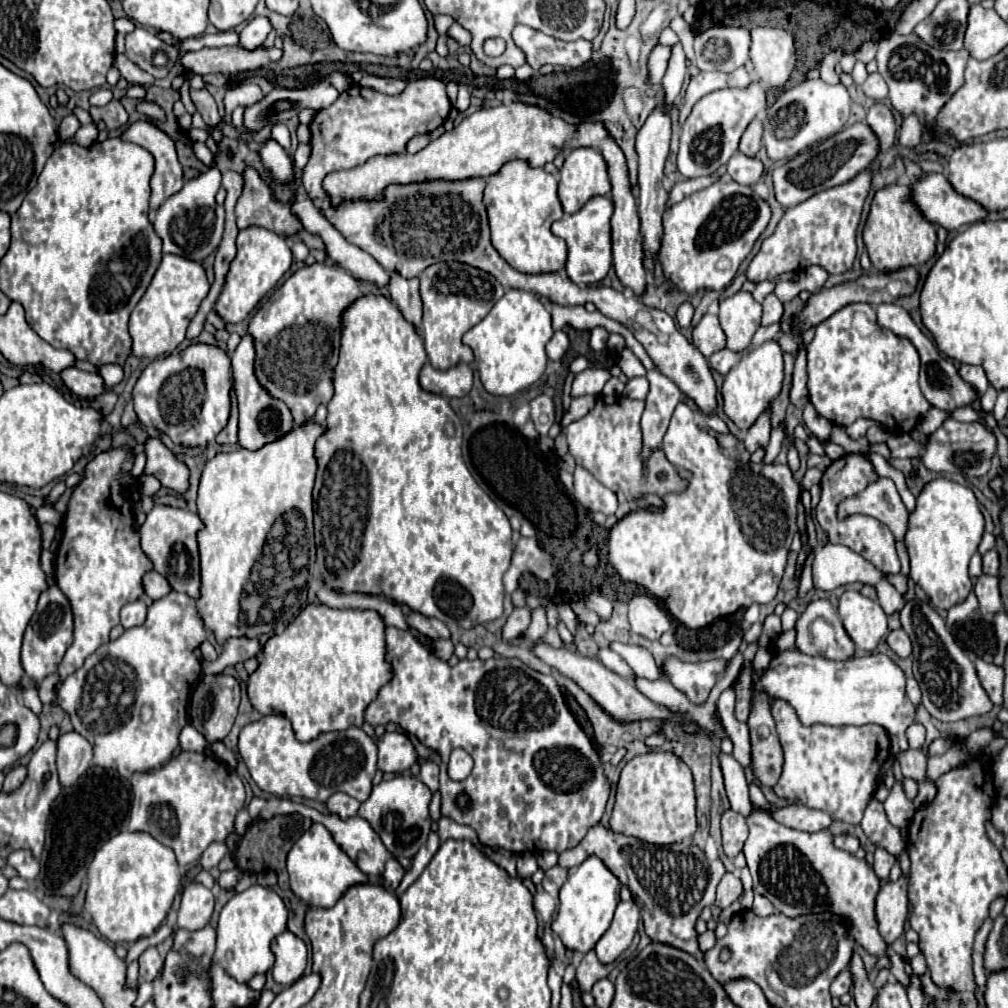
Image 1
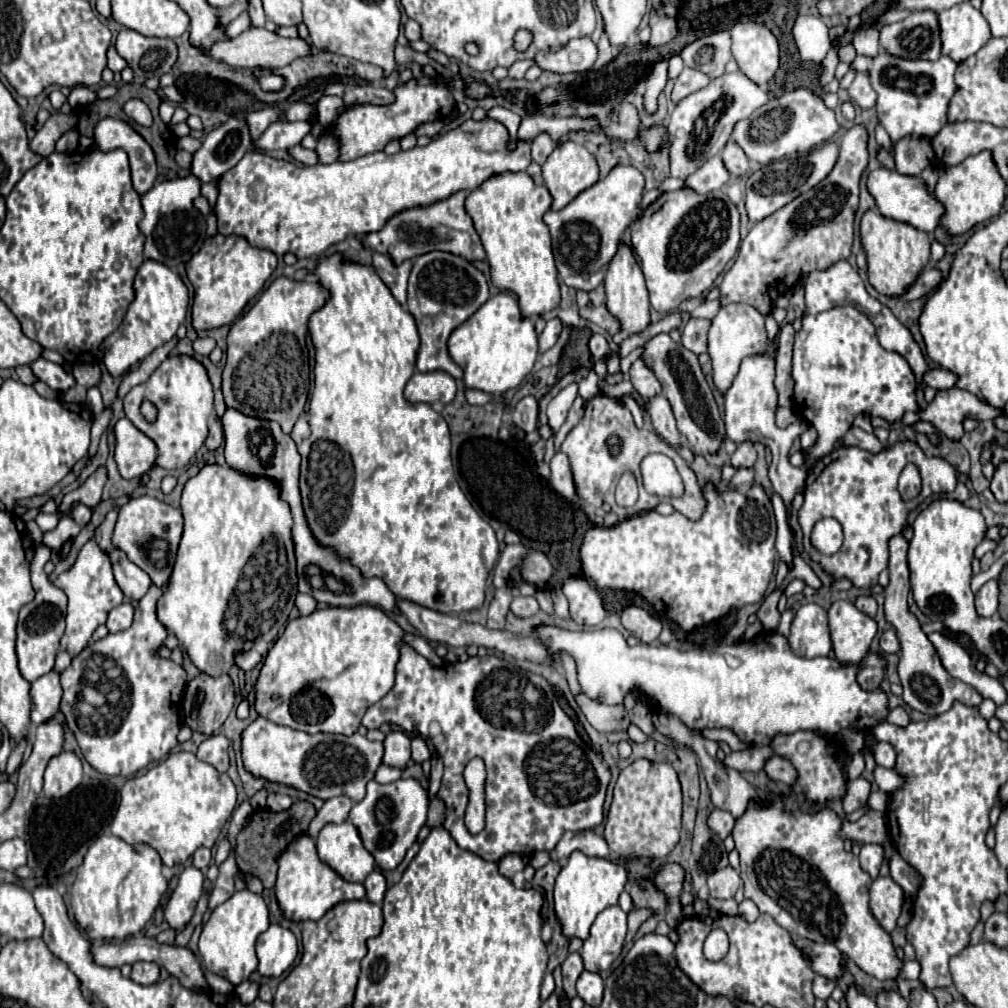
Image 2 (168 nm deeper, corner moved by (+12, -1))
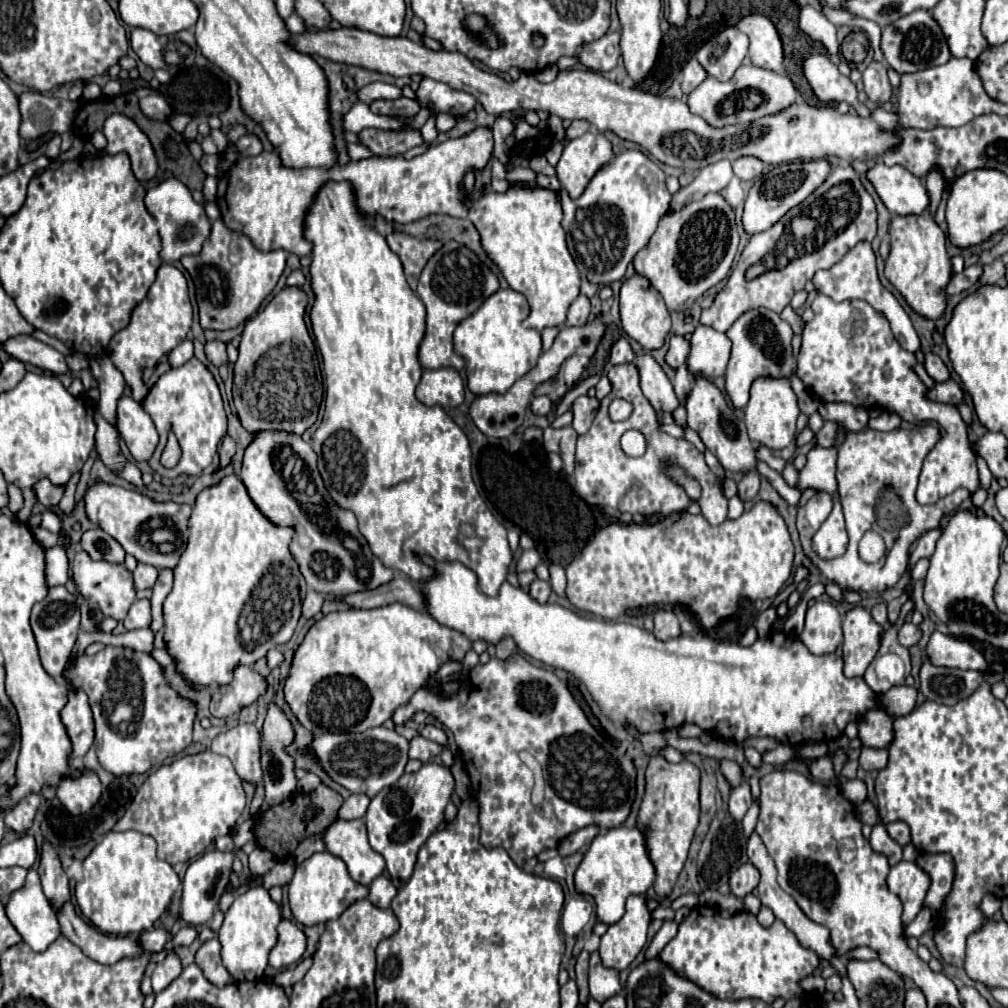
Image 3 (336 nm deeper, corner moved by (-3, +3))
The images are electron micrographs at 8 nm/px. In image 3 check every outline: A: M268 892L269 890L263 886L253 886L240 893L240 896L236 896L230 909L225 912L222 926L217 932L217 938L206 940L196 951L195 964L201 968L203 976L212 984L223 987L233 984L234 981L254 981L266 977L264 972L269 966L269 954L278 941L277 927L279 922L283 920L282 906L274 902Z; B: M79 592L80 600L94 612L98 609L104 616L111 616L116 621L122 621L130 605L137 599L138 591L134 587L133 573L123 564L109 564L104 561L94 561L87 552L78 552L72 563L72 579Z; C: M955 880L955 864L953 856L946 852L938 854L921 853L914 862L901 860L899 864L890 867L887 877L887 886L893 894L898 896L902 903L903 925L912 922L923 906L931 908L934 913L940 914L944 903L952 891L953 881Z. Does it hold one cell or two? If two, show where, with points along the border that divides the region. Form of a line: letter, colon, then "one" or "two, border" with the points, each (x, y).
A: two, border (217, 938), (220, 944), (222, 964), (235, 980)
B: one
C: two, border (915, 863), (927, 873), (930, 880), (925, 893), (925, 904)

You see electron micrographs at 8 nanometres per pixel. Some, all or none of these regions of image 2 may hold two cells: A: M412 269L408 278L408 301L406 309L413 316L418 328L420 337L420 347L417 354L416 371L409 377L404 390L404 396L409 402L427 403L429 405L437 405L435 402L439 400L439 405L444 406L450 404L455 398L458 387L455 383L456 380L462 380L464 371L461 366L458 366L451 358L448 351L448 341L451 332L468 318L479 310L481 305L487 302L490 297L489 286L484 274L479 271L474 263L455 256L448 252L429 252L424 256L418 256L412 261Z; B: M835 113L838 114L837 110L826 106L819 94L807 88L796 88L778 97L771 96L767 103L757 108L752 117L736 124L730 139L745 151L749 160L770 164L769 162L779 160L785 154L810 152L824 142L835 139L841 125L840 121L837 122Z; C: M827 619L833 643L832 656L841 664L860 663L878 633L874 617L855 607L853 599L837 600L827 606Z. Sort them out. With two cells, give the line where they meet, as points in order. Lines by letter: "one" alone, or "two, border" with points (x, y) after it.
A: two, border (416, 371), (446, 371), (455, 380)
B: one
C: one

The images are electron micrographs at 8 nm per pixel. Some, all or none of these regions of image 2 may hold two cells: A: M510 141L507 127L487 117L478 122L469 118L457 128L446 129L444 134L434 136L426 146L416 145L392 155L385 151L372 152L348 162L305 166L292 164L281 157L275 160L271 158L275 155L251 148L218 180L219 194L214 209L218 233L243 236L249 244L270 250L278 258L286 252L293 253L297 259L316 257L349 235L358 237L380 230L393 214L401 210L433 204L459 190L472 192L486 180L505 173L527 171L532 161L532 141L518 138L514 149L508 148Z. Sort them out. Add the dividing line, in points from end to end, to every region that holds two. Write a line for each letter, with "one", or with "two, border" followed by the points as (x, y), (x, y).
A: one

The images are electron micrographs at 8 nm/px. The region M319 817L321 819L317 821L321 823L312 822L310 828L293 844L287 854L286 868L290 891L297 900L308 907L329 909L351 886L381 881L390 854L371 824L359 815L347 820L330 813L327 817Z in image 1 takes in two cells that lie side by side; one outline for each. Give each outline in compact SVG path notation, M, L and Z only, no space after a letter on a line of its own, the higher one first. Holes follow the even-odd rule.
M327 813L327 817L323 817L323 815L319 815L319 817L321 819L317 819L317 821L321 821L327 827L335 843L347 853L349 859L359 867L359 870L369 876L371 881L381 881L385 864L390 858L390 854L385 845L383 845L379 835L371 827L371 824L366 819L359 817L359 815L354 815L347 820L339 819L337 815L330 813Z
M312 822L310 828L293 844L287 854L286 868L290 891L308 907L329 909L351 886L371 882L369 876L362 873L347 853L335 843L327 827L318 822Z

